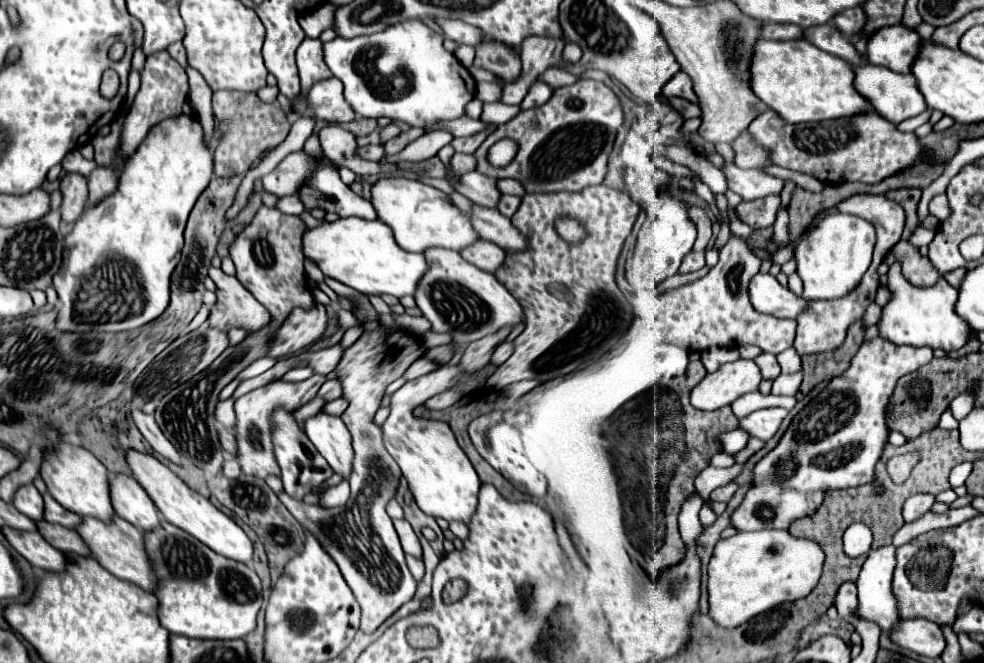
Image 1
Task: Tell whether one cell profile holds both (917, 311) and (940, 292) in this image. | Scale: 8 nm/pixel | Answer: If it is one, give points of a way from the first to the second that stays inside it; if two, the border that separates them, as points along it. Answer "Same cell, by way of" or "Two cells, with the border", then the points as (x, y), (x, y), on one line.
Same cell, by way of (928, 303)

